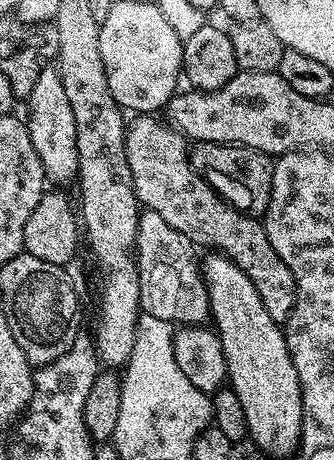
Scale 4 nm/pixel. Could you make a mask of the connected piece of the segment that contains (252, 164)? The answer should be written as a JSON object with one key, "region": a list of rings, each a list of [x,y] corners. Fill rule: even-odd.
{"region":[[[201,140],[191,145],[190,159],[192,169],[204,177],[227,204],[232,204],[247,216],[263,217],[272,193],[273,157],[253,148],[241,148],[238,144],[215,144]]]}

